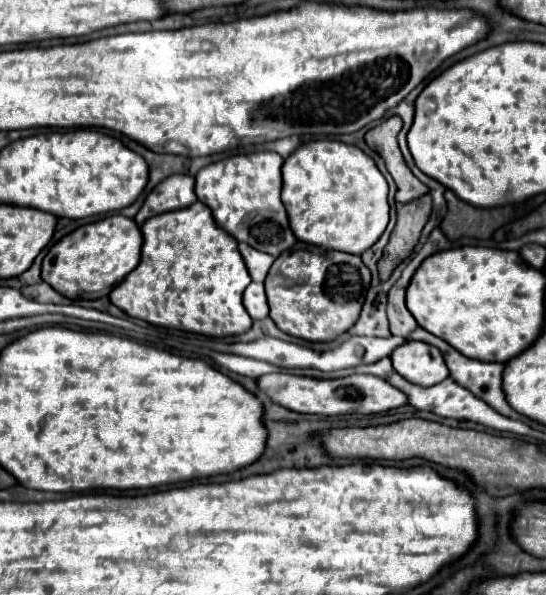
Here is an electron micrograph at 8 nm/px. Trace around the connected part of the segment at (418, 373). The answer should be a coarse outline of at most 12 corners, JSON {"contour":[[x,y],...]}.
{"contour":[[408,340],[390,354],[418,386],[448,378],[438,348]]}

